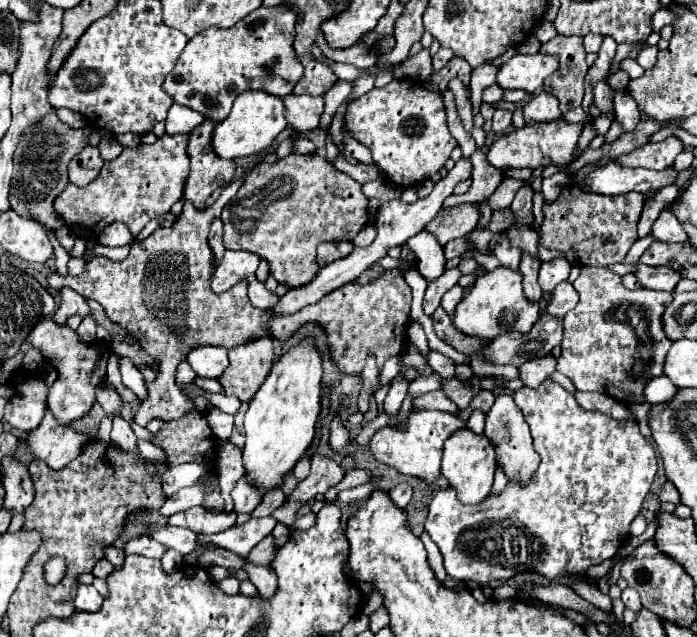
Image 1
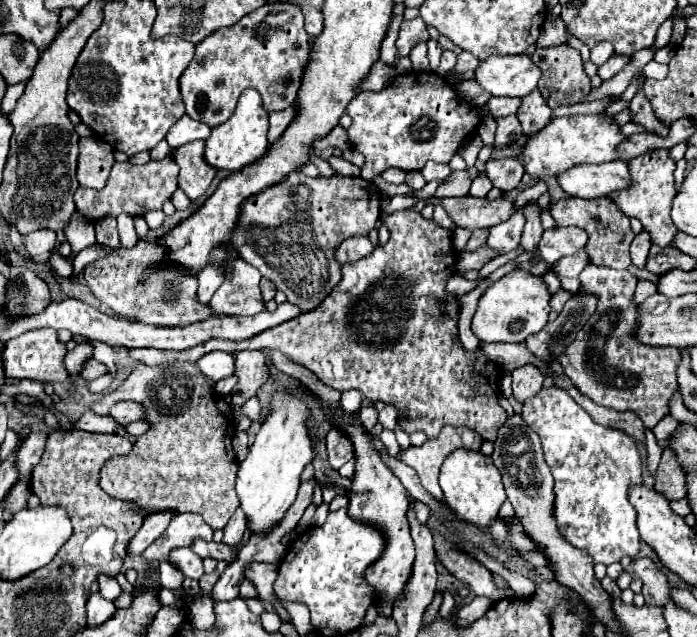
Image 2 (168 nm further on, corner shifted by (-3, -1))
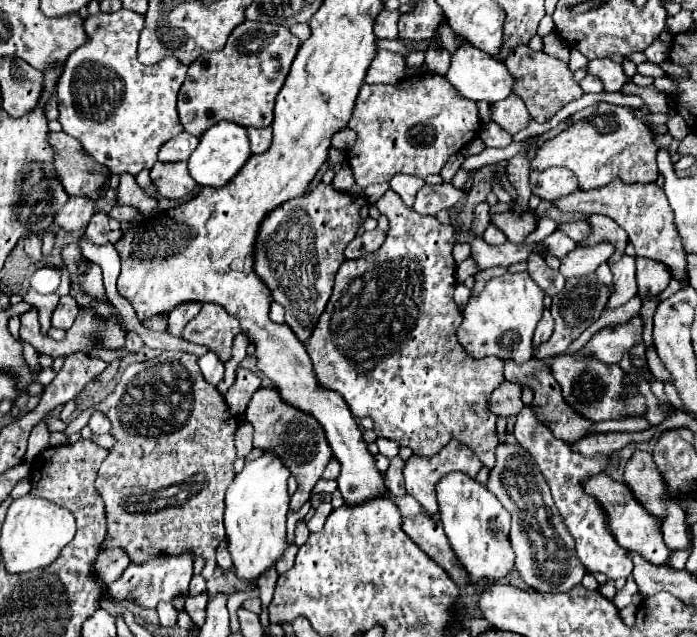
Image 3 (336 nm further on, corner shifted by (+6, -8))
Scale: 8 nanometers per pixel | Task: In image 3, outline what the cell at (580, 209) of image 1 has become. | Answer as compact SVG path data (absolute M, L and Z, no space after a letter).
M591 215L591 227L593 227L593 233L581 245L599 243L599 241L611 241L617 247L617 251L609 261L615 261L615 257L623 257L625 245L627 245L627 233L615 221L611 221L605 215Z

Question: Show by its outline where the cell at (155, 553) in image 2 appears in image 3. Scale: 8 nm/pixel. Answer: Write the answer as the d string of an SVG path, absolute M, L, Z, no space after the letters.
M155 557L151 565L129 565L125 573L107 587L111 601L131 601L143 609L155 609L159 601L173 601L177 595L189 593L189 581L193 577L191 557Z

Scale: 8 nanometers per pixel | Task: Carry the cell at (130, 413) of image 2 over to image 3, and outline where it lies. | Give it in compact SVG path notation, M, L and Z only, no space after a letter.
M95 411L95 413L91 415L91 419L89 419L89 427L91 427L91 431L97 433L97 435L101 435L101 433L109 433L109 431L111 431L111 423L109 423L107 417L103 417L103 413L99 413L99 411Z

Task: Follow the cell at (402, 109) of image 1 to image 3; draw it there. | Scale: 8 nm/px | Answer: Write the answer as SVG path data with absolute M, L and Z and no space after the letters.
M419 73L413 77L407 77L395 85L363 85L355 109L351 115L351 121L347 125L357 133L357 143L347 151L349 165L355 175L355 183L363 189L373 183L385 183L391 181L395 173L407 173L417 177L435 175L443 169L447 159L463 149L481 129L481 119L477 111L477 103L463 99L447 85L447 79L443 75L435 73Z

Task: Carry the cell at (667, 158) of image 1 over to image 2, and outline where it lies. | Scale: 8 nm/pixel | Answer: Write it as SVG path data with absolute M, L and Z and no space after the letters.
M670 148L646 152L634 160L630 160L628 166L630 166L630 174L632 174L632 186L628 190L620 190L620 194L608 196L608 198L618 202L618 206L622 208L622 212L626 216L638 218L642 222L642 226L652 234L654 244L660 244L660 246L672 244L676 226L672 226L670 206L672 206L672 198L676 194L674 176L672 176L676 162L670 158Z

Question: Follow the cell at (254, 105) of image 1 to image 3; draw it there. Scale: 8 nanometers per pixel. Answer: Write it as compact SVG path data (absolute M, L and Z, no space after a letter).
M219 121L201 135L197 149L189 157L189 173L201 187L225 187L249 157L251 151L245 129L241 125L233 125L233 121Z

